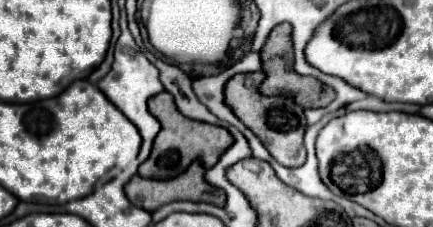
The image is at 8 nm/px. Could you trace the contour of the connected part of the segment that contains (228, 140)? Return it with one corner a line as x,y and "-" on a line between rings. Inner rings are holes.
168,91
154,95
148,101
148,109
160,121
162,129
160,129
158,137
154,139
150,157
138,169
140,177
172,179
172,177
180,175
182,171
186,171
194,159
202,159
202,165
206,169
210,169
212,165
218,163
220,155
234,143
234,137
230,135
228,129
210,125
210,123
202,123
202,121
194,121
194,119
180,115
180,111
176,111
176,103
172,103
172,95
168,95

